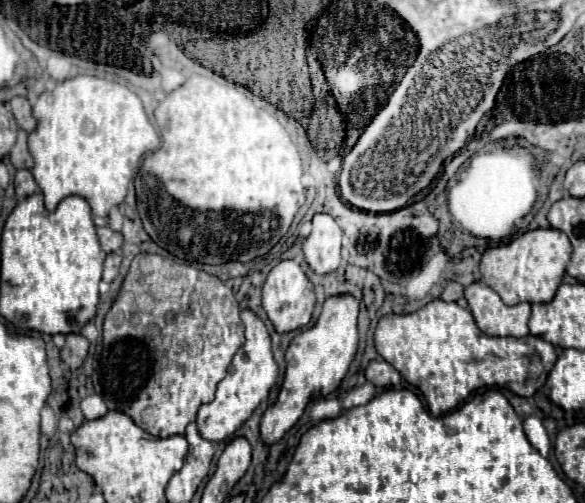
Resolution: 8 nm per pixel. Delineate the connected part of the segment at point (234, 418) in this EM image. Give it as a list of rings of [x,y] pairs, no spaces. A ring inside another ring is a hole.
[[[243,310],[241,318],[245,324],[247,340],[233,356],[227,376],[219,382],[215,400],[201,406],[199,416],[197,416],[197,428],[199,428],[201,438],[205,438],[213,444],[223,442],[225,438],[235,434],[249,420],[249,416],[255,412],[255,408],[269,398],[271,390],[277,384],[277,364],[271,354],[271,340],[269,340],[265,324],[251,310]]]

